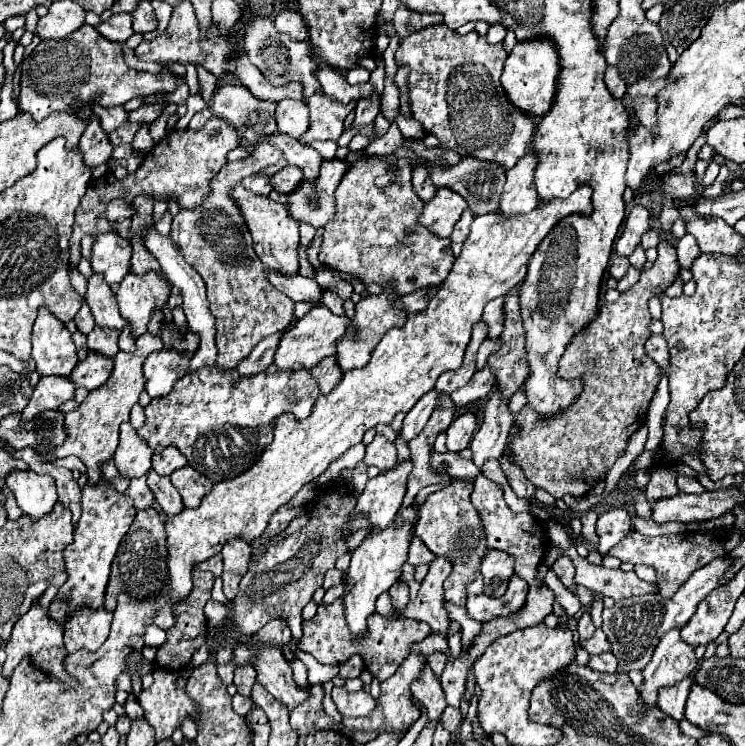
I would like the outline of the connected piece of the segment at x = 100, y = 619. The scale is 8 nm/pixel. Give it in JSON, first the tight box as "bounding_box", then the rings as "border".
{"bounding_box":[64,608,112,652],"border":[[[82,608],[72,614],[64,626],[64,646],[68,652],[78,652],[82,648],[96,650],[104,644],[110,632],[112,612],[104,608]]]}

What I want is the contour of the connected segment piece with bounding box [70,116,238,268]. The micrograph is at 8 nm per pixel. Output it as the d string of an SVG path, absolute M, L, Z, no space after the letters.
M212 116L200 130L172 130L166 138L162 138L144 158L142 166L118 180L112 172L106 172L102 178L90 182L86 196L76 208L76 218L72 226L70 238L70 266L78 266L80 262L80 240L90 234L96 238L98 234L112 232L114 224L106 220L106 204L110 200L126 200L134 202L136 196L150 198L176 198L180 208L196 208L202 198L210 192L210 180L214 174L226 164L226 154L238 146L236 130L222 118Z

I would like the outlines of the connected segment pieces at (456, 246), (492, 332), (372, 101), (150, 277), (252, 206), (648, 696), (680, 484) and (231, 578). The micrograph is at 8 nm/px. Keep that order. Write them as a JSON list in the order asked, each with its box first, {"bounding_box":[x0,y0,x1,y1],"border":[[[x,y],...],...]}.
[{"bounding_box":[452,208,474,256],"border":[[[466,208],[464,210],[464,214],[460,216],[460,220],[456,222],[456,226],[454,226],[454,232],[452,232],[452,252],[458,256],[460,254],[460,250],[462,250],[462,244],[464,244],[464,240],[468,238],[468,232],[470,232],[470,224],[472,224],[472,220],[474,220],[474,212],[470,212],[470,208]]]},{"bounding_box":[482,298,502,340],"border":[[[496,298],[490,304],[486,304],[484,314],[482,314],[482,322],[488,328],[488,338],[494,340],[502,330],[502,298]]]},{"bounding_box":[352,92,380,130],"border":[[[376,92],[368,100],[358,100],[358,104],[356,104],[356,118],[352,122],[352,130],[372,124],[376,114],[378,114],[378,110],[380,110],[380,98],[378,98]]]},{"bounding_box":[116,270,172,338],"border":[[[150,270],[146,274],[130,272],[122,282],[116,294],[118,308],[122,316],[130,322],[134,338],[146,332],[146,324],[154,310],[162,310],[172,292],[166,276]]]},{"bounding_box":[232,186,300,276],"border":[[[236,186],[232,190],[232,198],[236,200],[236,204],[240,206],[240,210],[244,214],[244,220],[246,220],[252,240],[254,240],[254,250],[256,250],[258,258],[262,260],[262,264],[268,270],[282,272],[282,276],[298,274],[298,254],[296,254],[298,242],[300,242],[298,222],[288,216],[286,206],[272,202],[268,196],[258,196],[258,194],[246,190],[244,186]]]},{"bounding_box":[638,628,696,704],"border":[[[674,628],[662,636],[652,660],[644,668],[644,686],[638,688],[646,704],[656,704],[658,688],[672,686],[684,680],[696,668],[694,648],[680,636],[680,628]]]},{"bounding_box":[677,476,705,494],"border":[[[678,476],[677,487],[681,492],[700,494],[705,491],[701,483],[693,477]]]},{"bounding_box":[222,538,252,600],"border":[[[232,538],[224,548],[222,548],[222,558],[224,558],[224,594],[228,600],[232,600],[238,594],[238,584],[242,576],[248,570],[252,548],[240,538]]]}]

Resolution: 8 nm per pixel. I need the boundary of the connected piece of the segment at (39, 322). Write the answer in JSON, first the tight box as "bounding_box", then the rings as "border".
{"bounding_box":[32,310,78,376],"border":[[[48,310],[38,312],[32,328],[32,360],[40,376],[70,376],[78,364],[70,332]]]}

